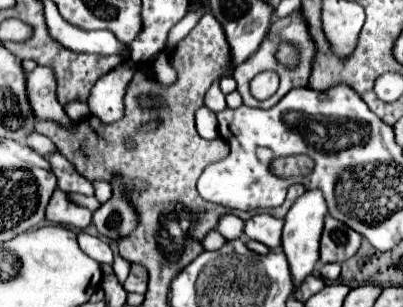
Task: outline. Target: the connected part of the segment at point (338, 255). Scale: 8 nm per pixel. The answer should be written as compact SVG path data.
M328 215L320 241L320 261L342 263L360 249L360 241L362 241L360 233Z

